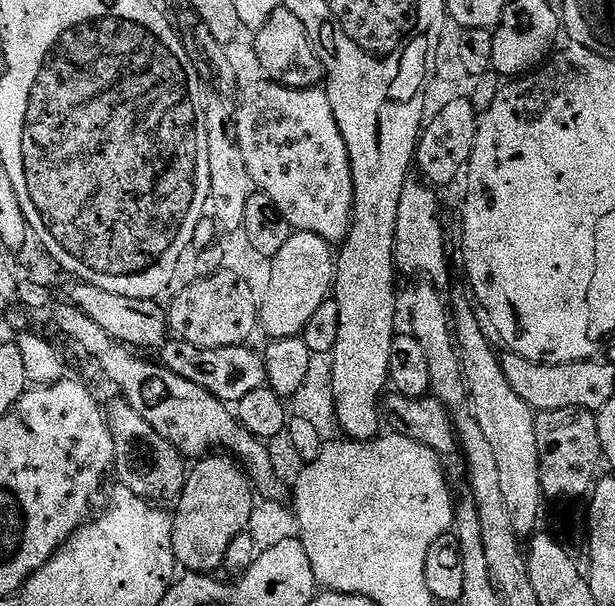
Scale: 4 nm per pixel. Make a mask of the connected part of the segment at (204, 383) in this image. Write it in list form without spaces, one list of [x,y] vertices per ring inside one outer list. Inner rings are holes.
[[[175,338],[169,339],[158,349],[159,363],[163,364],[178,378],[186,378],[186,382],[194,382],[194,386],[202,386],[214,398],[223,400],[229,406],[239,404],[246,394],[254,394],[254,390],[265,387],[268,375],[264,369],[264,358],[252,346],[230,346],[206,350],[198,346],[190,346]]]

